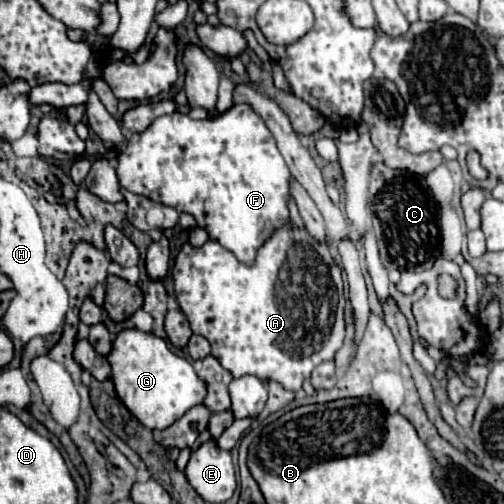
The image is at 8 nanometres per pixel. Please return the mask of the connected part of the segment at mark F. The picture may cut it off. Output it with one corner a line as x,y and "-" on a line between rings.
234,104
230,110
210,120
192,120
178,112
156,118
146,132
132,134
124,150
118,152
116,174
126,190
172,206
178,212
192,214
196,224
204,228
212,240
218,240
246,264
254,262
256,250
268,240
274,228
288,220
286,196
290,170
280,156
268,126
254,114
254,108
246,104

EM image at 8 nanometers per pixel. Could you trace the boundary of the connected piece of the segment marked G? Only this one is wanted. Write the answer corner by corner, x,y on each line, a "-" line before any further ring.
136,328
122,330
112,344
108,362
112,366
112,380
120,400
150,430
172,426
192,406
202,404
206,398
206,382
198,378
194,366
186,358
176,356
166,340
154,334

